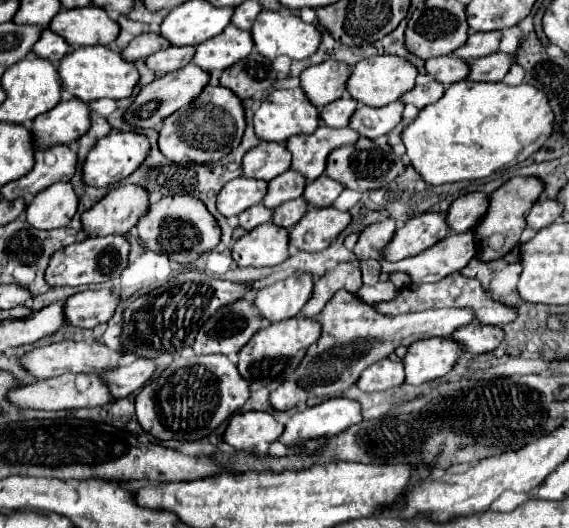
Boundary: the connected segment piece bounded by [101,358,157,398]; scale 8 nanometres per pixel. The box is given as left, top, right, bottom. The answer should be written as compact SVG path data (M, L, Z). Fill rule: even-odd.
M139 358L129 366L113 368L109 372L101 372L101 378L109 384L109 390L117 398L125 398L135 390L141 390L147 380L155 374L157 366L151 358Z

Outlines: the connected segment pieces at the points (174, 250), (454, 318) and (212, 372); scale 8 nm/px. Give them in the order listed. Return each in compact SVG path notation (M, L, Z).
M165 196L149 206L149 212L139 220L139 238L143 244L159 254L169 256L169 260L191 264L201 254L211 252L221 242L221 228L211 212L195 196Z
M339 290L319 312L319 324L323 326L321 338L309 346L305 360L297 368L297 378L305 392L323 396L341 396L349 386L353 386L361 372L387 358L399 346L409 346L423 338L449 338L459 326L473 324L477 318L471 308L441 308L441 310L425 310L415 314L399 314L385 316L377 312L373 306L365 304L361 298Z
M209 354L209 356L191 356L187 360L175 360L171 366L155 376L135 398L137 420L143 430L151 432L161 440L179 440L179 442L195 442L207 438L215 428L219 428L227 418L231 418L245 402L249 400L249 382L239 374L237 366L225 354Z

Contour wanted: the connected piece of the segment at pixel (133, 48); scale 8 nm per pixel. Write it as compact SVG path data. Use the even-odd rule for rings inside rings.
M145 32L141 36L137 36L121 54L125 60L129 62L135 62L137 58L147 58L151 56L153 52L159 52L159 50L165 50L169 48L171 42L167 38L163 38L161 34L157 36L155 32Z

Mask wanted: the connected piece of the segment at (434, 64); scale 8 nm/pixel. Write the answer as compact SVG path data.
M439 56L425 62L425 68L431 76L435 76L443 84L453 84L465 80L469 76L469 64L455 56Z

